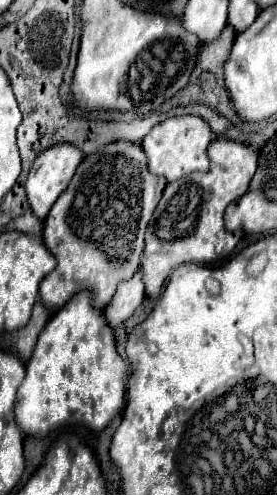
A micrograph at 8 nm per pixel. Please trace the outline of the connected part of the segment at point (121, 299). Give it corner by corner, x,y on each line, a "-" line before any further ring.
137,271
131,279
123,281
117,287
117,293
113,295
111,303
105,307
103,313
105,313
109,327
115,329
123,321
127,321
135,313
135,309
143,303
143,299
145,299
143,277
141,277
141,271

